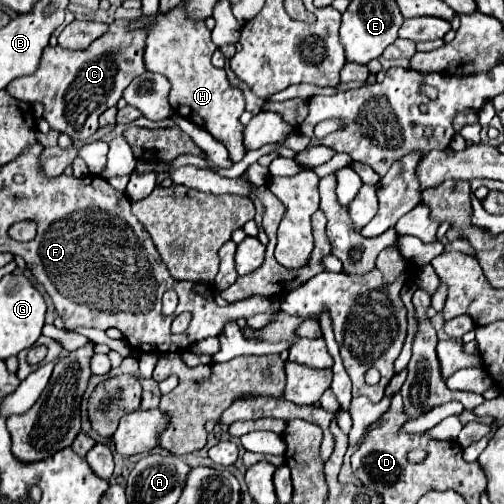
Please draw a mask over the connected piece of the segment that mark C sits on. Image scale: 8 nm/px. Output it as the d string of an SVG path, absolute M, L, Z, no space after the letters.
M118 19L118 21L110 23L106 35L98 37L94 43L90 43L90 47L86 47L82 51L70 51L70 49L48 45L44 49L38 71L32 75L18 77L18 79L10 81L6 91L12 97L22 99L26 103L42 103L44 105L44 119L50 121L50 125L54 123L54 127L60 127L60 131L68 133L74 141L86 141L98 129L98 117L106 109L116 107L118 99L122 97L122 91L138 75L138 63L142 63L142 51L146 49L146 31L148 29L146 27L132 29L132 23L134 21L128 21L128 19Z

